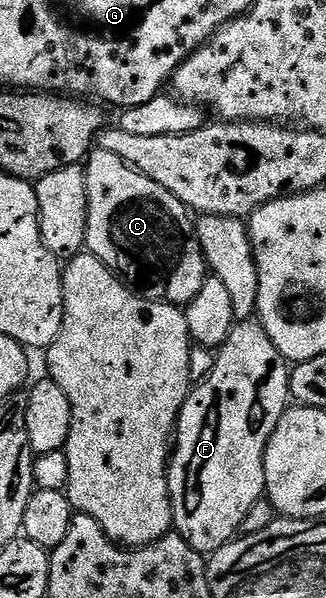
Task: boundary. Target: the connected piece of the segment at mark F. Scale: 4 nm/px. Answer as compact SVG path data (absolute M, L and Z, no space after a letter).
M258 318L240 319L236 322L231 335L223 342L223 346L218 348L215 364L211 367L211 372L207 375L207 380L203 384L196 386L191 394L187 396L185 405L179 414L177 424L177 438L173 443L173 454L169 459L167 468L167 488L171 494L171 518L174 530L193 549L197 549L205 557L214 555L217 549L221 549L232 539L240 534L245 513L257 505L257 501L264 498L267 486L265 485L265 449L272 433L277 429L277 421L287 412L289 400L291 399L291 371L289 364L284 359L283 354L273 345L269 333L265 333L262 323Z

